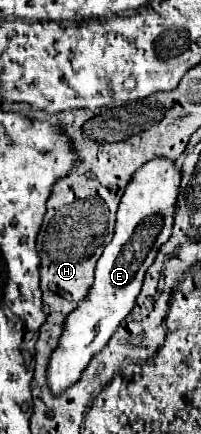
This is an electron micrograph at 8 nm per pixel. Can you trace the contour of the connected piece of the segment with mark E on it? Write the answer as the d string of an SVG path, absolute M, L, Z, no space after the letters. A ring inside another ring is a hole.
M155 158L141 166L135 172L133 180L127 184L117 210L115 236L105 246L97 262L95 282L87 290L85 298L77 304L77 308L65 316L59 344L47 362L47 386L53 396L61 396L81 378L91 358L105 348L107 340L115 334L121 320L125 320L125 316L135 306L135 298L141 292L147 268L155 260L159 246L165 244L171 234L179 180L181 172L173 162Z

